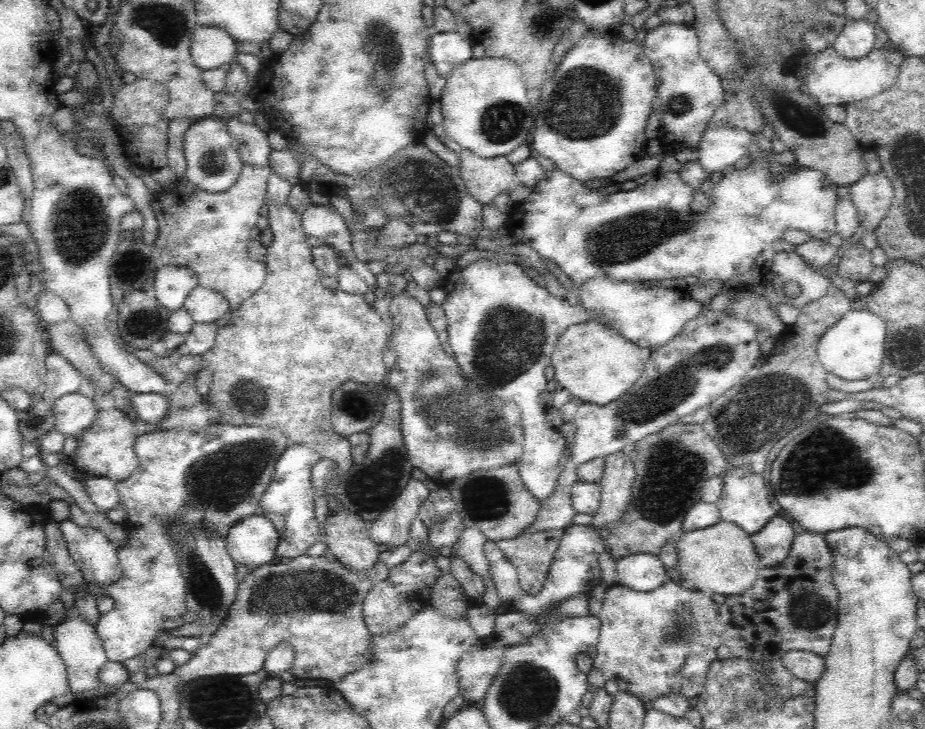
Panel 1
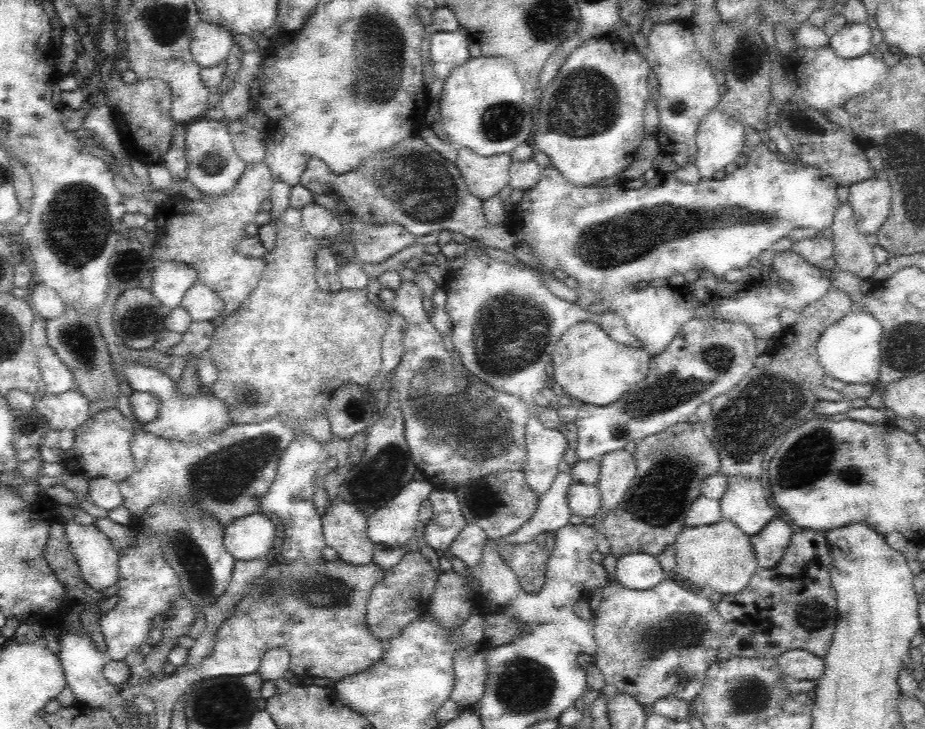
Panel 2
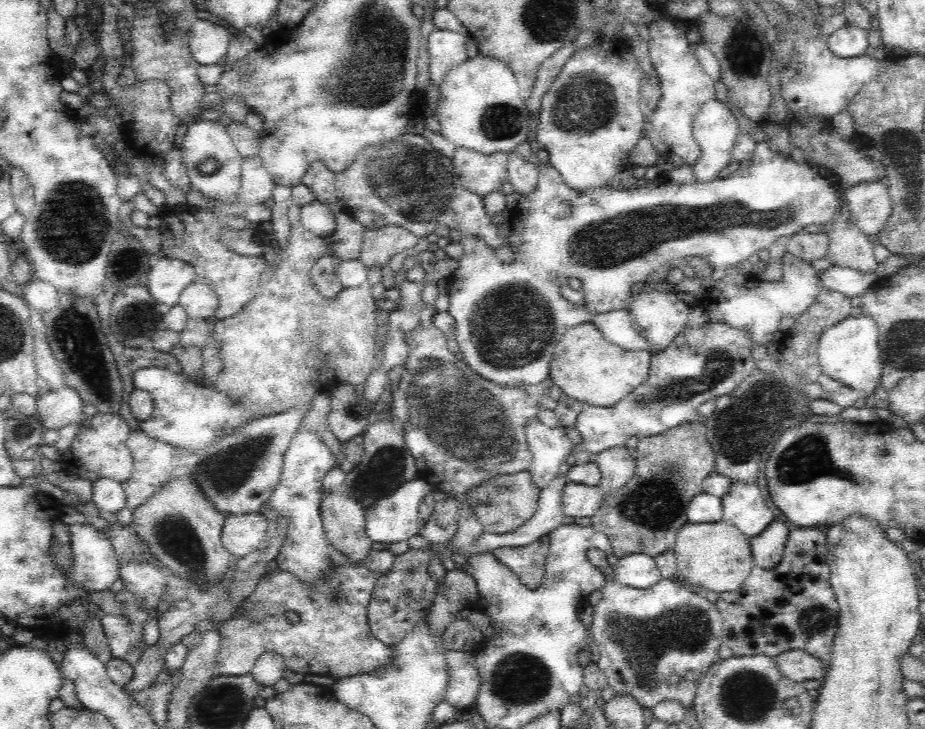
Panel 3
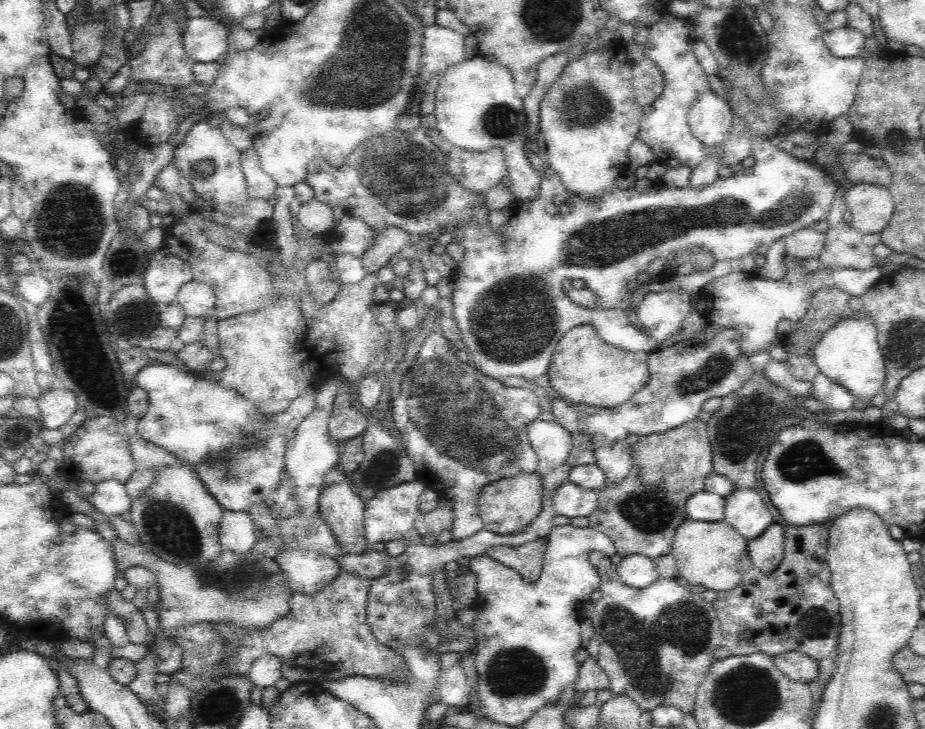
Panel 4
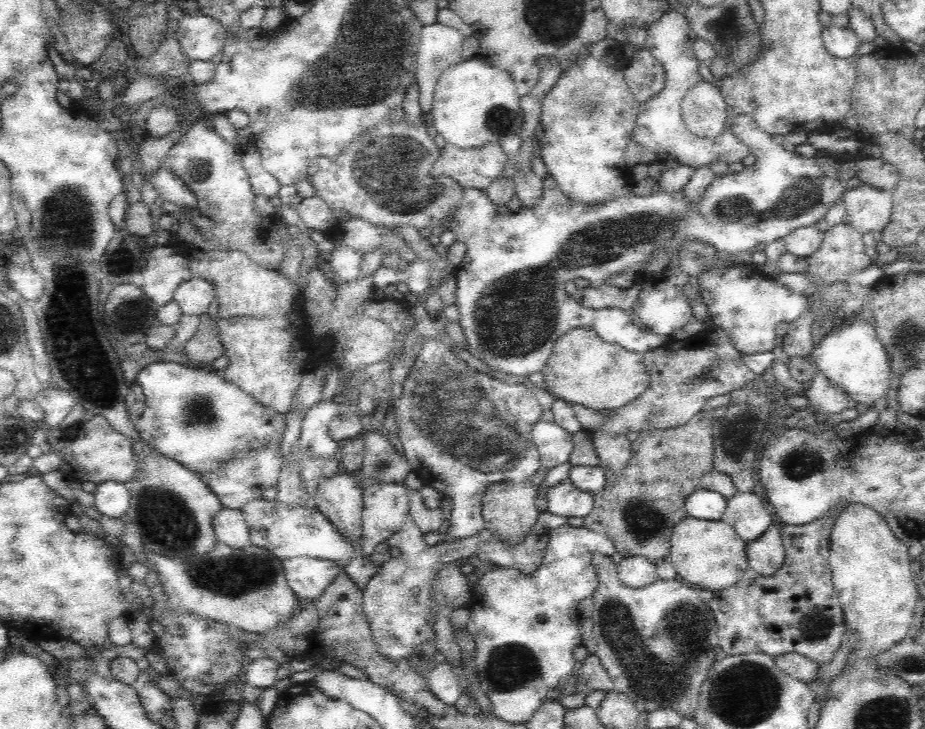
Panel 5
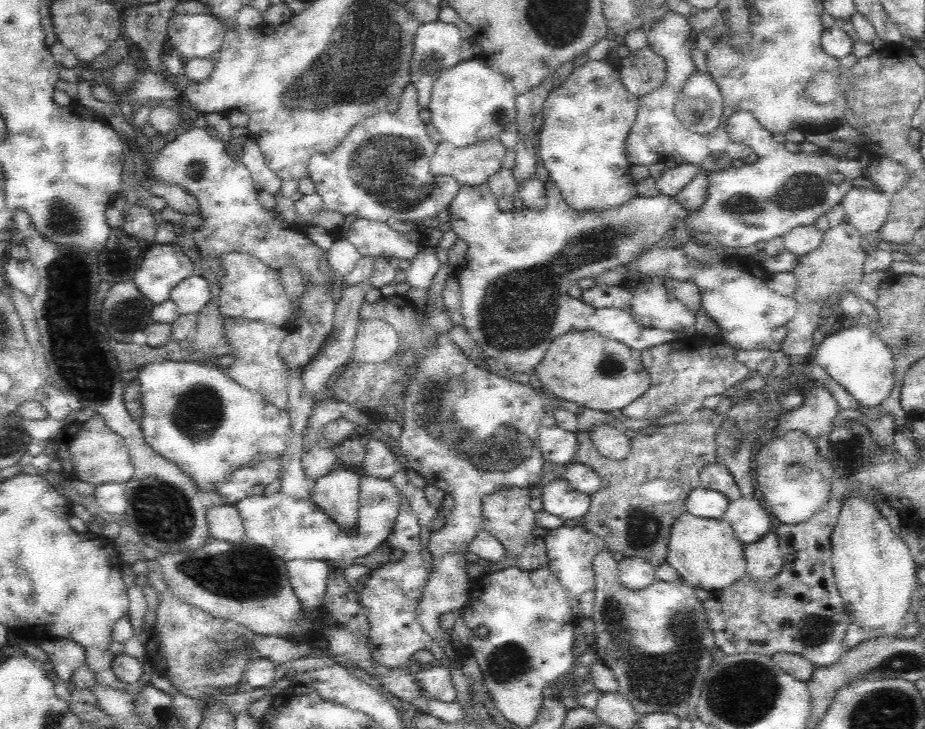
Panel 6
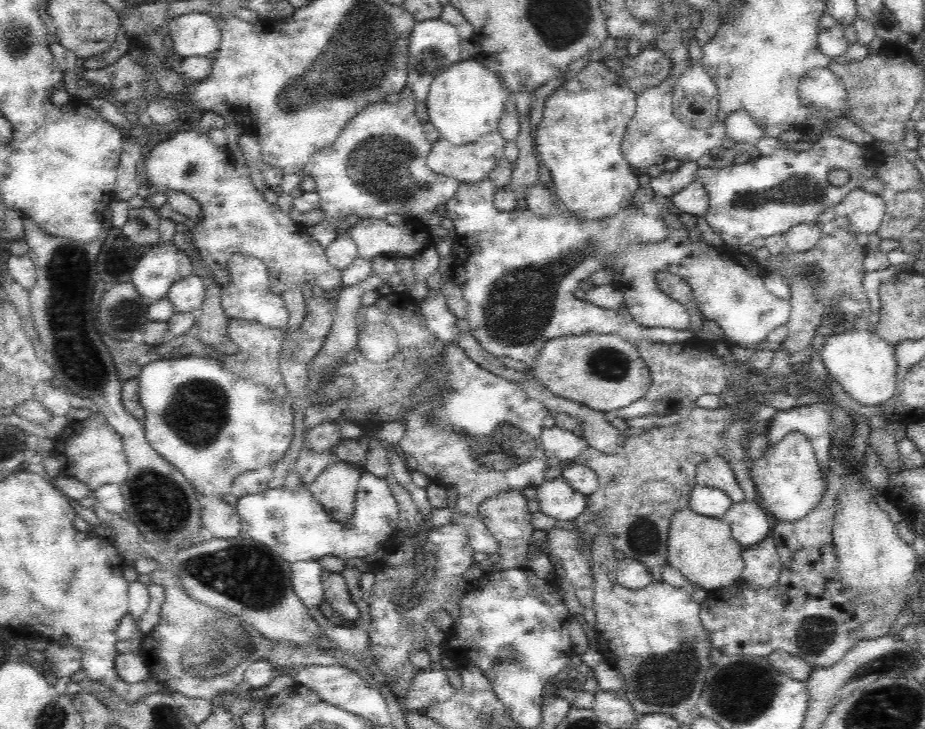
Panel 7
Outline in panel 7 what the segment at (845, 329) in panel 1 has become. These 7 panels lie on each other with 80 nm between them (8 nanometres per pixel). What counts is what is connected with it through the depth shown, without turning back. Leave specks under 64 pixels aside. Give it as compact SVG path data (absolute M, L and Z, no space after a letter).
M843 332L830 335L820 351L828 377L834 379L858 405L876 406L888 403L899 390L895 346L874 332Z

